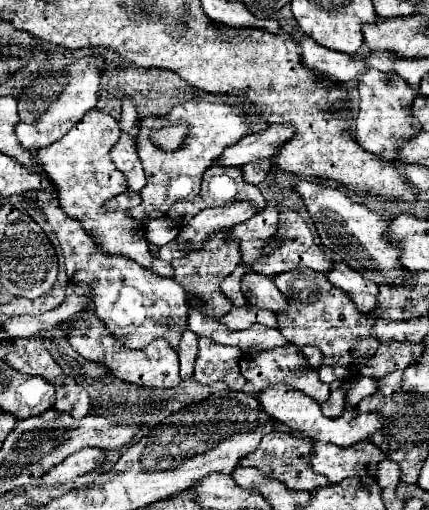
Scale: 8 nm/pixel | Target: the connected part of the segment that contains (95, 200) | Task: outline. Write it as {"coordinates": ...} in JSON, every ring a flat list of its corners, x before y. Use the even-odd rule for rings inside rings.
{"coordinates":[[92,109,78,121,64,137,54,141,48,147,38,149,38,161,44,165,46,175,54,181,58,187,58,201,60,207,74,219,82,221,82,229,96,237,96,241,102,245,106,253,114,255,126,255,134,259,136,263,150,267,156,275,172,277,174,269,170,263,160,261,152,257,148,249,148,241,144,237,144,227,130,219,126,211,104,211,102,203,114,195,126,193,126,177,114,169,114,161,110,161,110,149,116,145,120,137,120,125,118,121,104,113]]}

